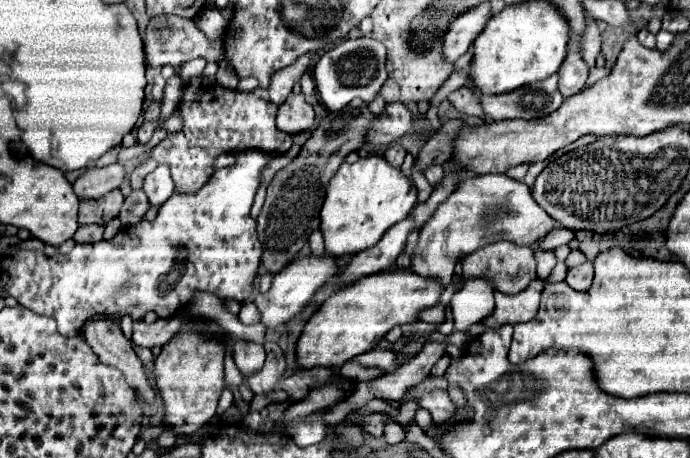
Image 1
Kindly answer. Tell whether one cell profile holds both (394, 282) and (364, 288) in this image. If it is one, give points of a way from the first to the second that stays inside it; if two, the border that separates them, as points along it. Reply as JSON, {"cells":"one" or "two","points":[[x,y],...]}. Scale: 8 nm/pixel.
{"cells":"one","points":[[379,287]]}

